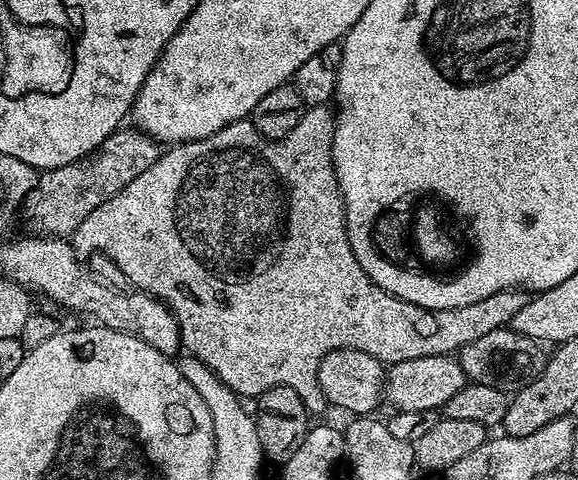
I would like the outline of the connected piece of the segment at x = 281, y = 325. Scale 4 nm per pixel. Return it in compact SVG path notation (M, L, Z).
M310 106L305 109L300 123L284 138L266 139L254 128L251 120L235 122L214 136L182 142L165 149L146 172L139 173L130 184L127 184L116 195L111 196L104 204L99 204L90 216L70 238L77 255L105 254L122 273L128 277L127 285L145 294L151 294L165 302L176 322L180 325L180 345L202 364L206 364L234 391L248 400L255 400L270 388L289 386L302 396L302 404L309 415L316 416L326 409L324 393L318 384L318 368L322 360L335 350L361 350L374 356L380 362L391 364L402 360L418 360L418 356L438 356L439 354L455 355L466 344L486 336L486 332L503 330L513 320L516 313L526 305L529 295L523 290L503 290L494 292L494 296L486 296L486 300L478 300L478 304L466 304L466 308L453 310L427 310L421 306L410 304L406 300L398 300L390 292L378 288L366 272L362 272L362 264L354 260L354 252L350 248L350 240L346 232L344 219L344 201L338 188L338 180L332 163L332 141L336 120L328 106Z

